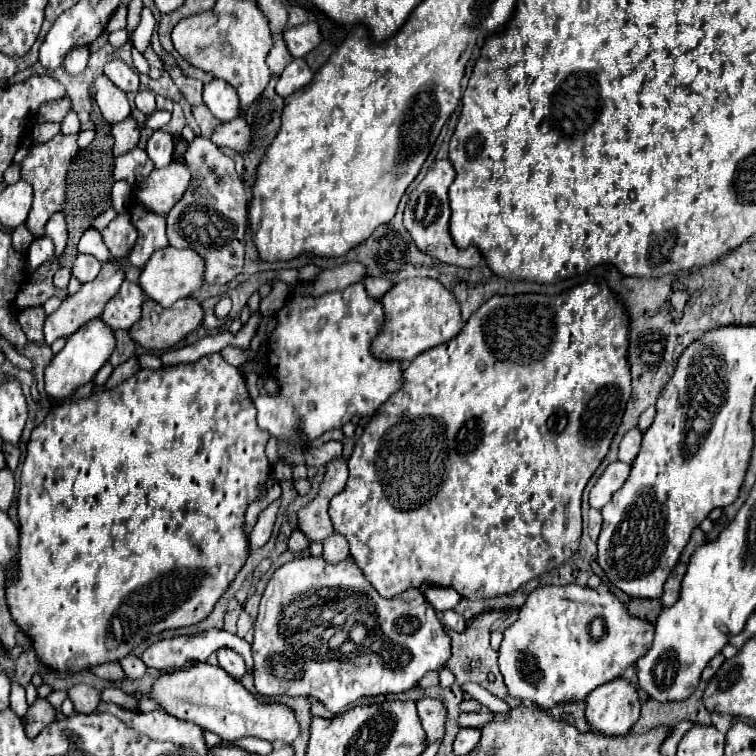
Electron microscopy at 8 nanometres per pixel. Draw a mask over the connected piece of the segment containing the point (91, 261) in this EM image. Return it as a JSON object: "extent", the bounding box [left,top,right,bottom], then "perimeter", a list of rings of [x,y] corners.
{"extent":[72,254,100,282],"perimeter":[[[78,254],[76,256],[76,262],[74,262],[74,268],[72,268],[72,276],[76,276],[80,282],[90,282],[98,276],[100,272],[100,262],[90,256],[90,254]]]}

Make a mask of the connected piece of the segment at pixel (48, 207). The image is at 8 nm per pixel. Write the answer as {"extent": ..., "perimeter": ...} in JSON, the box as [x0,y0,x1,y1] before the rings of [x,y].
{"extent":[22,134,78,238],"perimeter":[[[56,134],[50,142],[46,144],[36,144],[30,150],[30,156],[22,162],[22,178],[34,188],[34,202],[32,202],[32,210],[30,216],[26,220],[28,230],[40,238],[44,234],[44,224],[48,222],[48,218],[54,212],[60,212],[64,206],[64,190],[66,190],[66,172],[68,166],[72,162],[72,158],[78,152],[78,144],[76,144],[76,136],[64,136],[64,134]]]}

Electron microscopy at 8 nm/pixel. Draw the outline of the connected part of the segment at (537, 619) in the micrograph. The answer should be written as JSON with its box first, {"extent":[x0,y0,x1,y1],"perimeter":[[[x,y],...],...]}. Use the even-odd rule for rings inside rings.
{"extent":[498,584,654,710],"perimeter":[[[578,584],[542,586],[528,596],[526,604],[520,608],[518,620],[506,628],[504,640],[498,650],[498,666],[512,698],[520,702],[528,700],[538,704],[542,710],[550,710],[564,702],[584,702],[594,688],[618,678],[628,666],[634,666],[636,660],[640,660],[640,656],[648,652],[652,640],[654,626],[646,620],[632,618],[626,606],[606,590],[592,590]],[[596,618],[604,622],[604,636],[600,640],[594,640],[590,636],[590,624]]]}

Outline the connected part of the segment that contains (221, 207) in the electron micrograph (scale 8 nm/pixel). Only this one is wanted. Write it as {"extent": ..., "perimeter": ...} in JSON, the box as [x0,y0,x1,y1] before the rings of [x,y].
{"extent":[168,136,246,284],"perimeter":[[[198,136],[194,142],[190,142],[184,160],[192,172],[192,182],[188,192],[182,196],[182,200],[168,212],[168,240],[174,248],[192,248],[206,260],[206,284],[228,284],[232,278],[236,278],[242,272],[244,266],[244,234],[246,234],[246,192],[244,186],[234,170],[234,162],[220,152],[212,140]]]}

